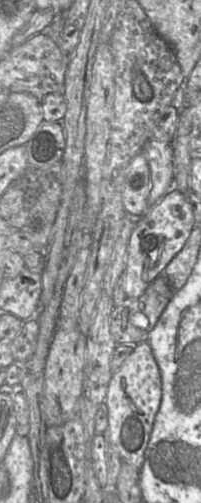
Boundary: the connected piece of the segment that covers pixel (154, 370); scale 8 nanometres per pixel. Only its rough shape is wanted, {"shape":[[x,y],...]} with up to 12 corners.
{"shape":[[147,341],[109,381],[107,442],[141,469],[161,404]]}

